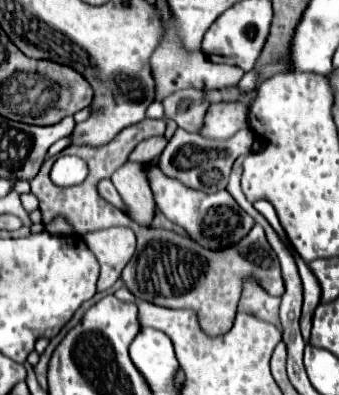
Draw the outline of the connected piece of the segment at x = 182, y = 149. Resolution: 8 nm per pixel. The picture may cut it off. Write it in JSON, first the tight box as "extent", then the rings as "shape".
{"extent":[157,129,255,193],"shape":[[[177,129],[173,139],[167,143],[163,153],[157,159],[157,167],[171,179],[181,181],[183,185],[191,189],[199,189],[205,193],[215,193],[227,187],[231,167],[239,155],[247,155],[251,151],[255,137],[251,129],[241,129],[237,135],[233,135],[229,141],[209,141],[203,139],[197,133],[187,133],[183,129]]]}

